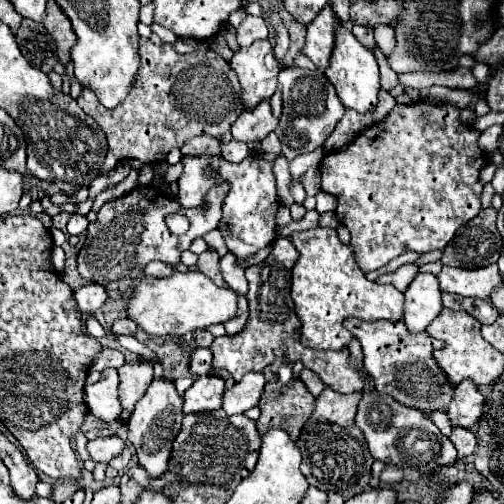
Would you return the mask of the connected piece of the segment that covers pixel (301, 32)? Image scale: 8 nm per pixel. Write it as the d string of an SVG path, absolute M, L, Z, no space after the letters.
M294 21L292 25L288 25L288 33L290 33L290 49L284 57L284 65L292 67L294 59L298 55L302 55L302 49L304 49L304 43L306 43L306 27Z

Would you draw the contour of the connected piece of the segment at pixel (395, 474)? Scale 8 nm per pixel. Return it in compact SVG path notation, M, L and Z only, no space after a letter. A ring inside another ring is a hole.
M386 465L380 475L380 481L384 485L394 485L394 483L400 483L403 480L403 471L399 467L392 465Z

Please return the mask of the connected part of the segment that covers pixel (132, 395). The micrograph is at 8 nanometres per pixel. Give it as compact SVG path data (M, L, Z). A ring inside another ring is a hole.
M134 361L122 365L118 369L118 375L120 375L120 403L124 409L124 419L128 419L128 415L134 411L134 405L144 395L146 387L152 383L154 373L148 363Z

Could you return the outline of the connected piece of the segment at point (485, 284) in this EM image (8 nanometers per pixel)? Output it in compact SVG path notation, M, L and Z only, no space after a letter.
M488 265L480 269L444 267L438 275L438 281L442 291L458 293L464 297L490 299L492 289L496 289L502 283L502 277L498 273L498 265Z

